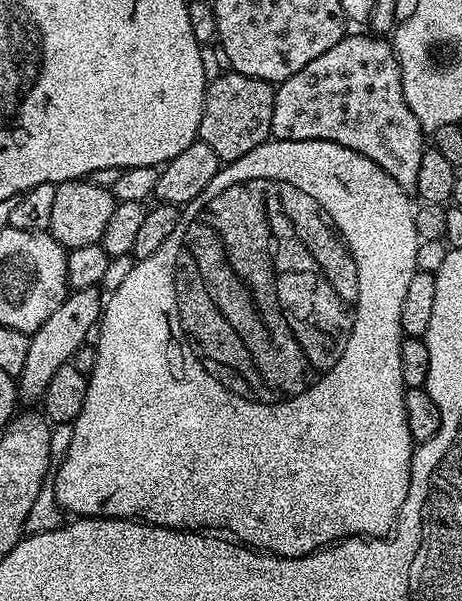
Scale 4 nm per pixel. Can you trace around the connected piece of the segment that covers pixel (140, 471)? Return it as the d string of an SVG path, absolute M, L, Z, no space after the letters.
M270 138L260 143L251 153L239 157L234 163L222 166L217 175L190 203L184 204L183 210L177 216L177 224L171 237L151 253L151 257L138 259L134 262L131 273L124 278L123 283L115 289L104 304L99 324L101 332L95 344L97 356L95 369L89 374L87 385L87 401L83 401L83 409L73 424L71 445L64 456L59 459L52 476L55 501L62 512L73 517L88 517L91 519L136 519L146 523L154 523L159 529L196 530L227 529L238 539L238 542L252 547L254 550L280 555L282 558L295 560L299 556L309 555L322 547L330 546L343 539L354 537L385 537L396 528L397 519L401 515L403 505L409 492L409 478L413 464L415 444L405 412L406 385L403 381L403 369L399 369L399 349L403 332L401 329L401 310L403 297L407 293L407 284L418 270L416 251L419 244L415 233L414 204L409 204L410 192L404 191L375 161L371 161L363 153L355 153L355 149L347 149L343 145L335 145L331 141L287 141L286 139Z

